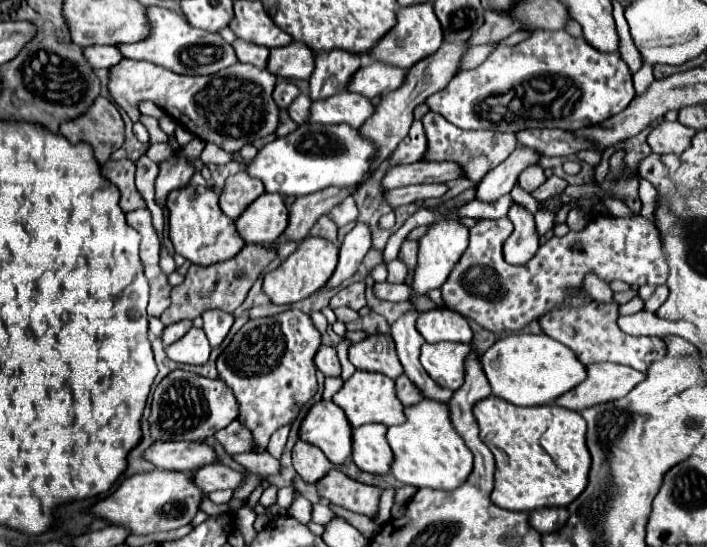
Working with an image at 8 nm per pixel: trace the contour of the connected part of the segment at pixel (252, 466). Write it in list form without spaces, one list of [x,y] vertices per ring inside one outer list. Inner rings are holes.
[[[263,451],[263,453],[241,453],[241,455],[235,455],[235,461],[241,463],[251,473],[259,473],[263,477],[263,487],[265,487],[265,481],[269,475],[279,473],[279,461],[275,457],[271,457],[267,451]]]

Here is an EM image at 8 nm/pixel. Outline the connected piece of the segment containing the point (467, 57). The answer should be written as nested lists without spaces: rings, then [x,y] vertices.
[[[499,43],[489,45],[489,47],[469,47],[469,49],[463,53],[463,57],[461,57],[459,71],[465,71],[465,69],[475,69],[481,61],[485,61],[485,59],[487,59],[489,51],[491,51],[493,47],[497,47],[497,45],[499,45]]]

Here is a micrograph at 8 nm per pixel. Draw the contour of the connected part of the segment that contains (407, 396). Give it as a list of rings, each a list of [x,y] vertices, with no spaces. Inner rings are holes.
[[[401,375],[401,377],[395,381],[395,395],[397,395],[397,399],[399,399],[405,407],[421,401],[421,395],[417,395],[417,391],[413,391],[413,385],[409,383],[409,379],[405,379],[405,375]]]

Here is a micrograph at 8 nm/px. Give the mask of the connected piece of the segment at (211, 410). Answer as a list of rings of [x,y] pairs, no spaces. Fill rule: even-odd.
[[[171,371],[155,389],[151,405],[151,437],[155,441],[203,441],[239,417],[239,403],[221,379],[207,379],[191,371]]]

